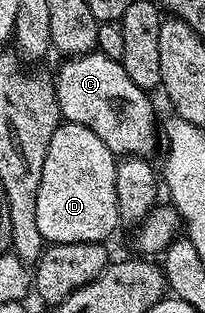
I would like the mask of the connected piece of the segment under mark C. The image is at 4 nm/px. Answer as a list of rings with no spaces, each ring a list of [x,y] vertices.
[[[97,51],[62,62],[54,82],[63,120],[94,131],[112,153],[122,149],[122,157],[130,156],[130,149],[138,149],[138,121],[142,121],[142,96],[147,90],[132,82],[121,62]]]

